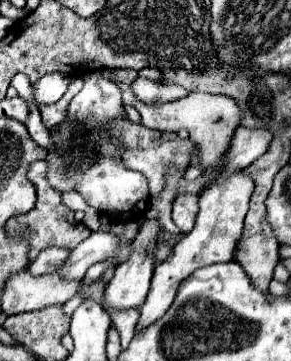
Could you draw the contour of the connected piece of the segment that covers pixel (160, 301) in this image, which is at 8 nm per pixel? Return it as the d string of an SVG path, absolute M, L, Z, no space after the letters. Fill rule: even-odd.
M234 172L230 178L216 180L210 186L206 186L206 190L202 190L200 212L196 216L194 230L188 232L178 244L174 244L172 254L154 268L148 298L146 298L144 306L140 306L140 322L136 326L136 332L150 326L150 322L156 322L170 308L180 282L184 278L188 278L194 270L216 264L216 262L232 260L234 248L242 234L242 224L244 224L244 216L248 210L252 190L254 190L254 182L250 178L246 178L242 172Z

